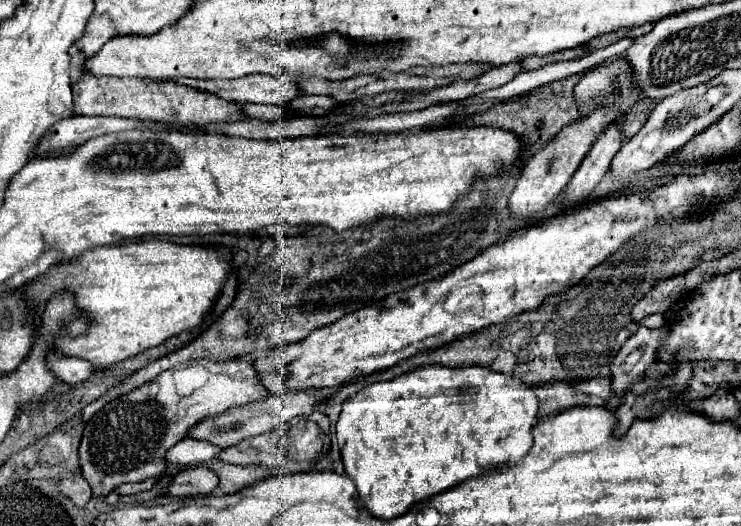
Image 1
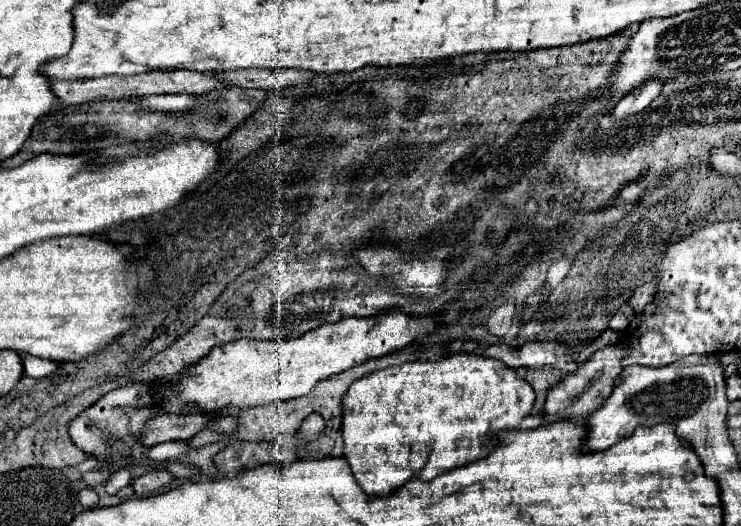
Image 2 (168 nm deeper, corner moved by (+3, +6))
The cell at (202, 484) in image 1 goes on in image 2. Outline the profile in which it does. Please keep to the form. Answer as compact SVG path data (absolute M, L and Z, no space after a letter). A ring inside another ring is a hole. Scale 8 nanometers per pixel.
M153 470L153 472L143 474L137 480L133 480L133 488L139 496L147 496L147 494L159 492L161 488L169 486L171 480L173 480L173 476L167 470Z

